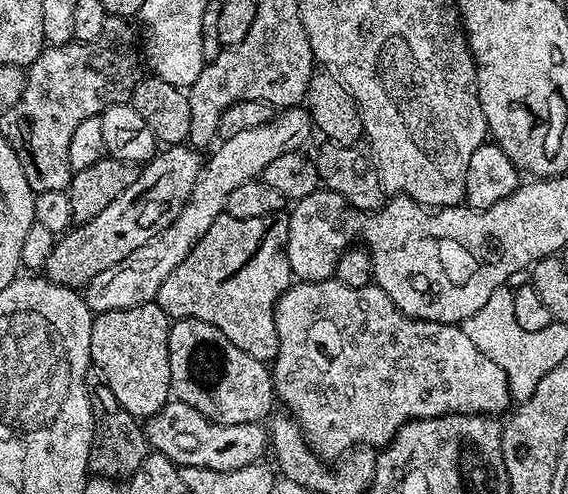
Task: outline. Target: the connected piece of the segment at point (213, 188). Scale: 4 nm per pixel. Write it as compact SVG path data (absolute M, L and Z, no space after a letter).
M293 106L282 109L267 124L259 125L258 128L249 128L246 131L239 132L238 135L224 139L220 143L221 146L217 147L210 158L204 161L199 180L196 181L195 188L192 189L188 203L180 209L179 216L172 221L164 232L153 237L146 245L131 252L131 255L127 256L127 260L119 260L119 264L107 268L107 272L99 272L99 276L95 276L95 280L91 280L83 287L83 297L89 309L93 311L94 315L99 315L103 312L115 312L123 308L135 308L154 301L159 288L163 288L163 280L167 280L167 276L171 276L171 272L175 272L175 268L179 268L179 264L183 264L183 260L190 254L191 248L211 228L218 216L225 213L227 197L231 192L235 188L239 188L240 184L258 179L263 168L271 164L276 157L287 151L304 147L314 128L308 109L303 106Z

